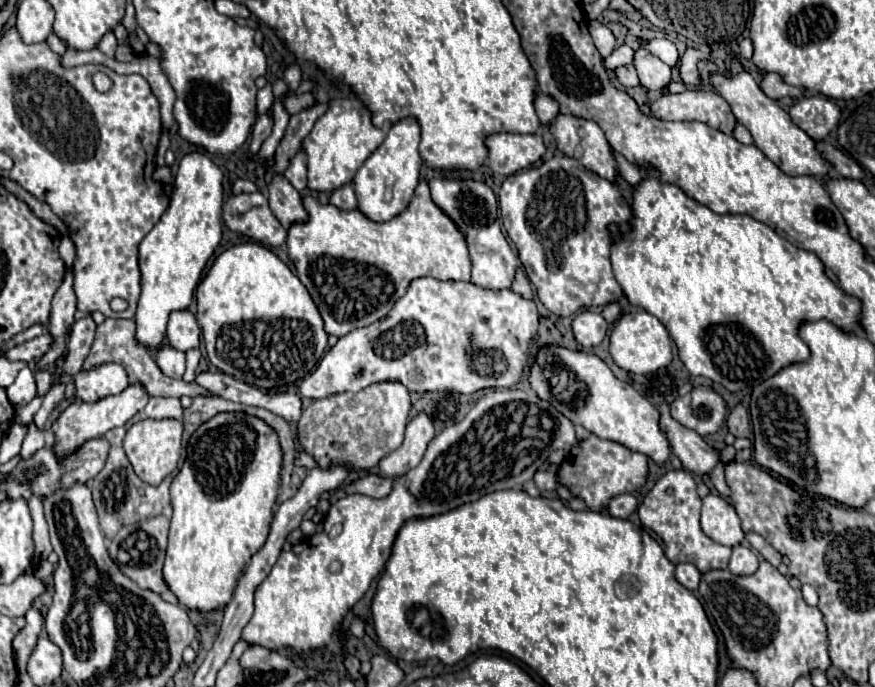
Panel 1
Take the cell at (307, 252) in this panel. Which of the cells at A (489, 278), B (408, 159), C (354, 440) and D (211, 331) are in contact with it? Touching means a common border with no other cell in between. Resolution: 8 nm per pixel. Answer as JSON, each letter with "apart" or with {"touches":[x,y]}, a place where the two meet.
{"A":{"touches":[455,224]},"B":{"touches":[393,217]},"C":"apart","D":{"touches":[312,299]}}

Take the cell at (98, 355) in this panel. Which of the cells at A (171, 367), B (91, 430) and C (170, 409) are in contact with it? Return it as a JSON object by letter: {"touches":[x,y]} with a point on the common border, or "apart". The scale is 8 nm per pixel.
{"A":{"touches":[162,370]},"B":{"touches":[142,387]},"C":{"touches":[165,397]}}

